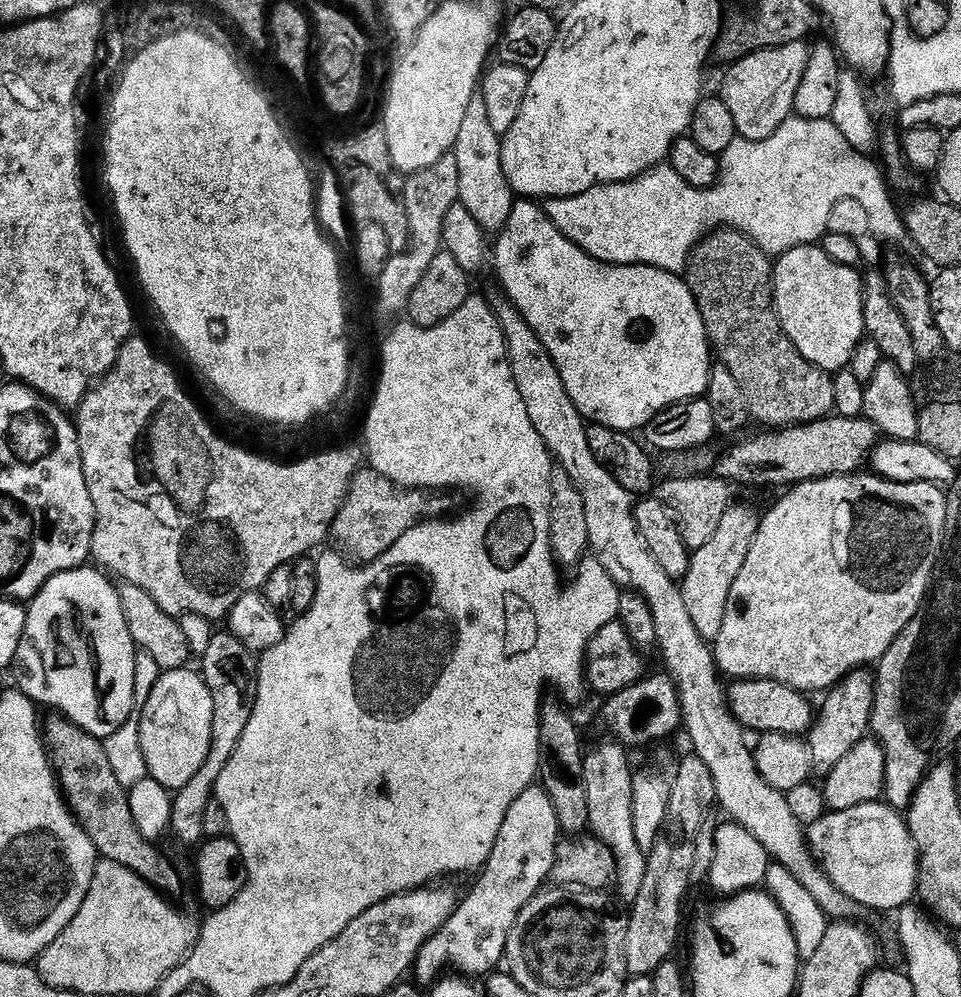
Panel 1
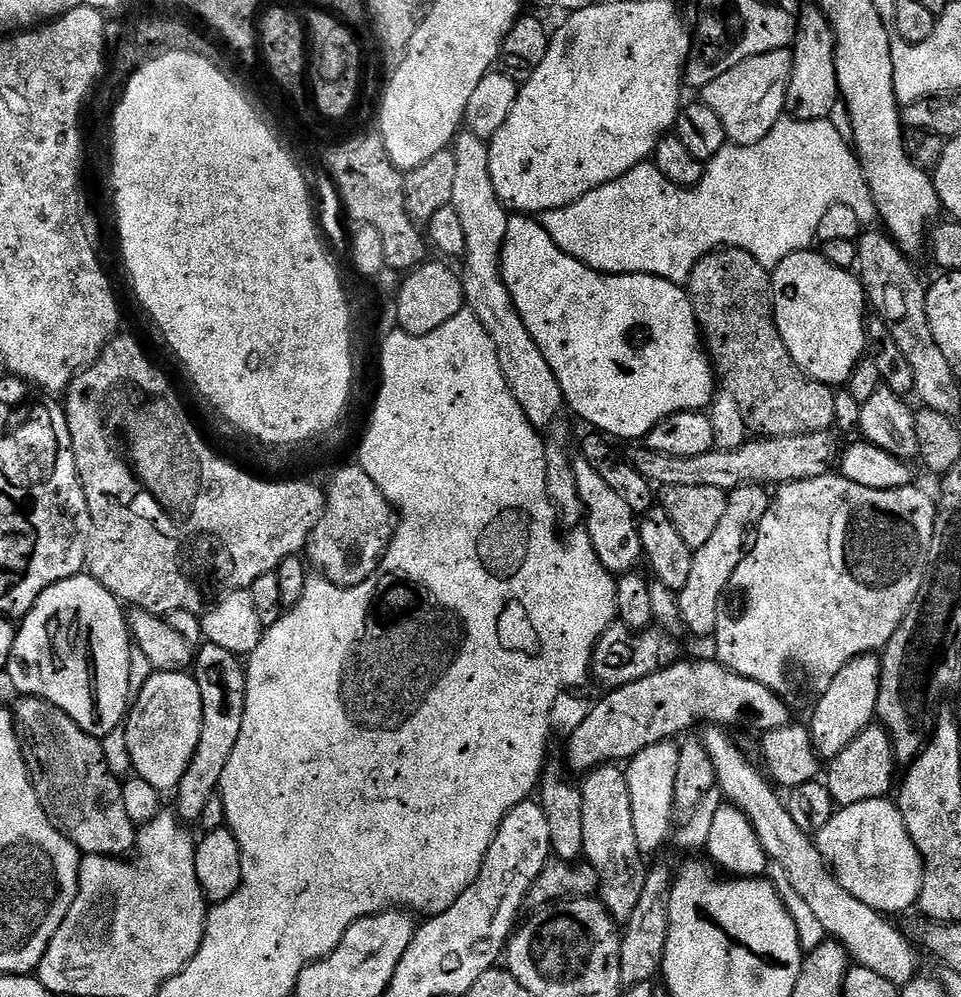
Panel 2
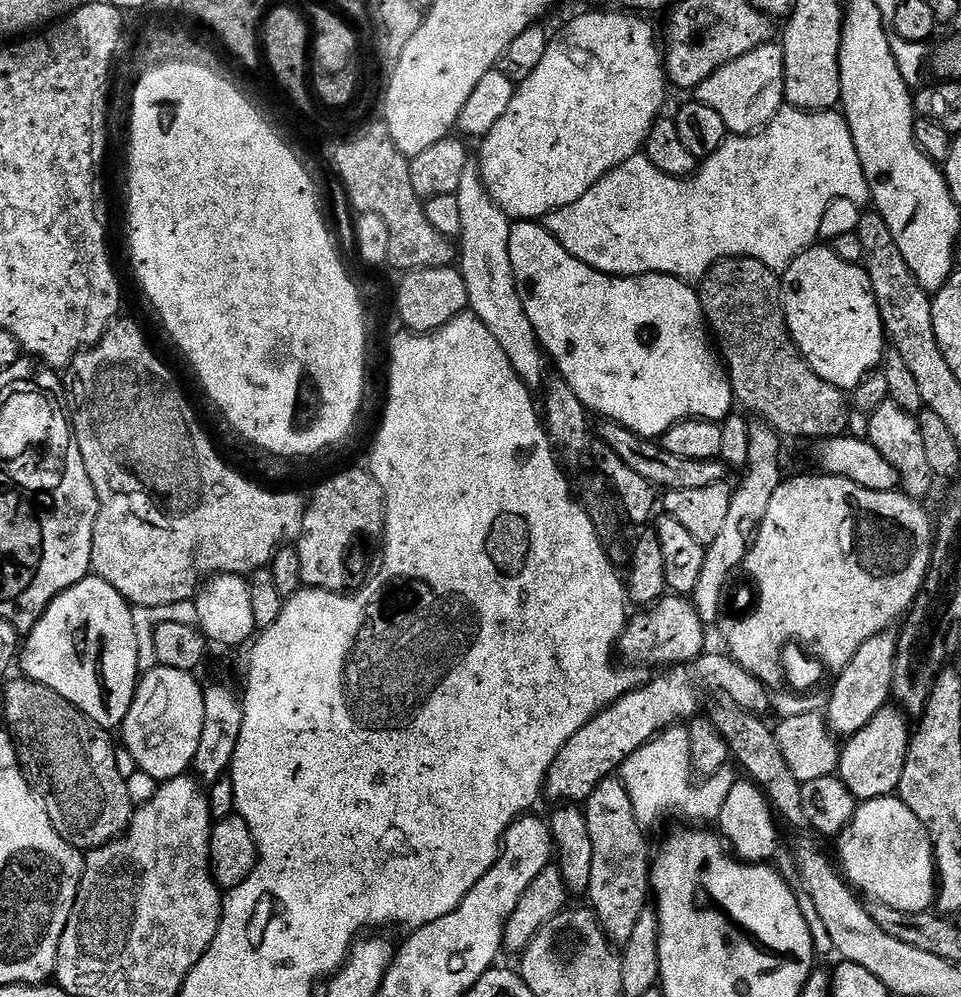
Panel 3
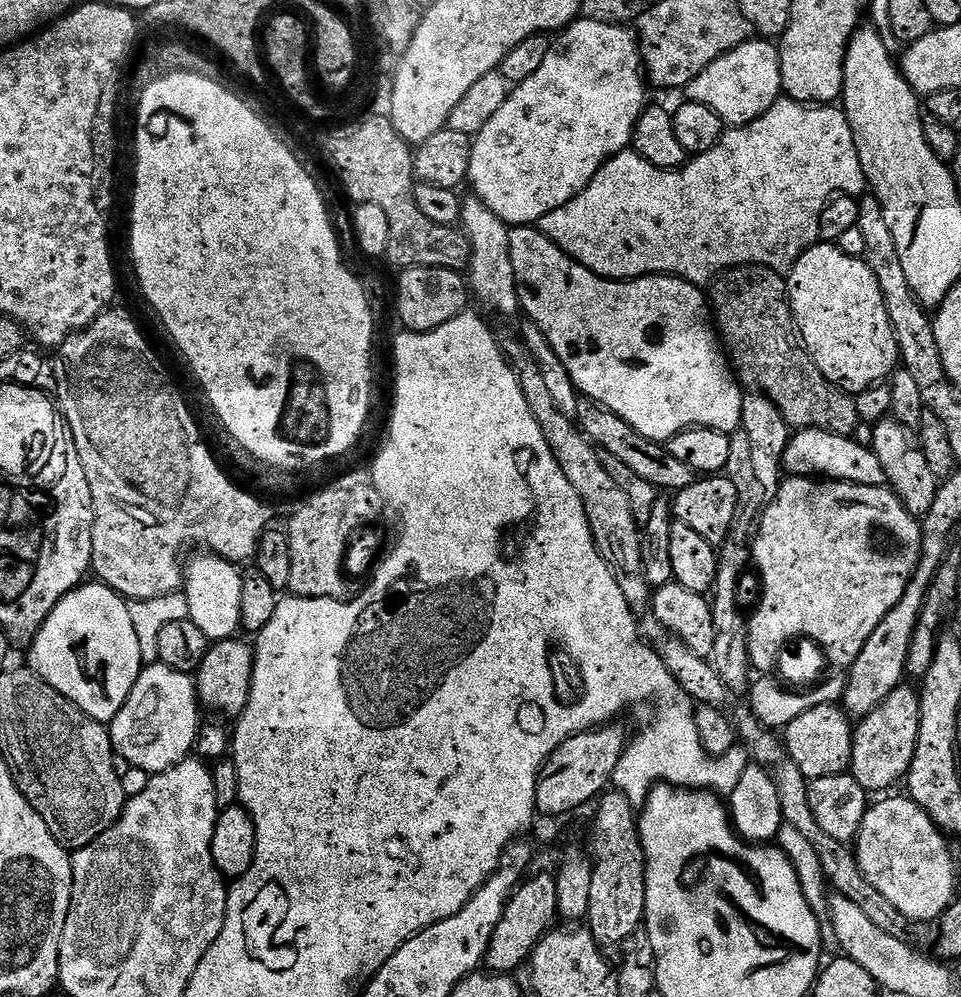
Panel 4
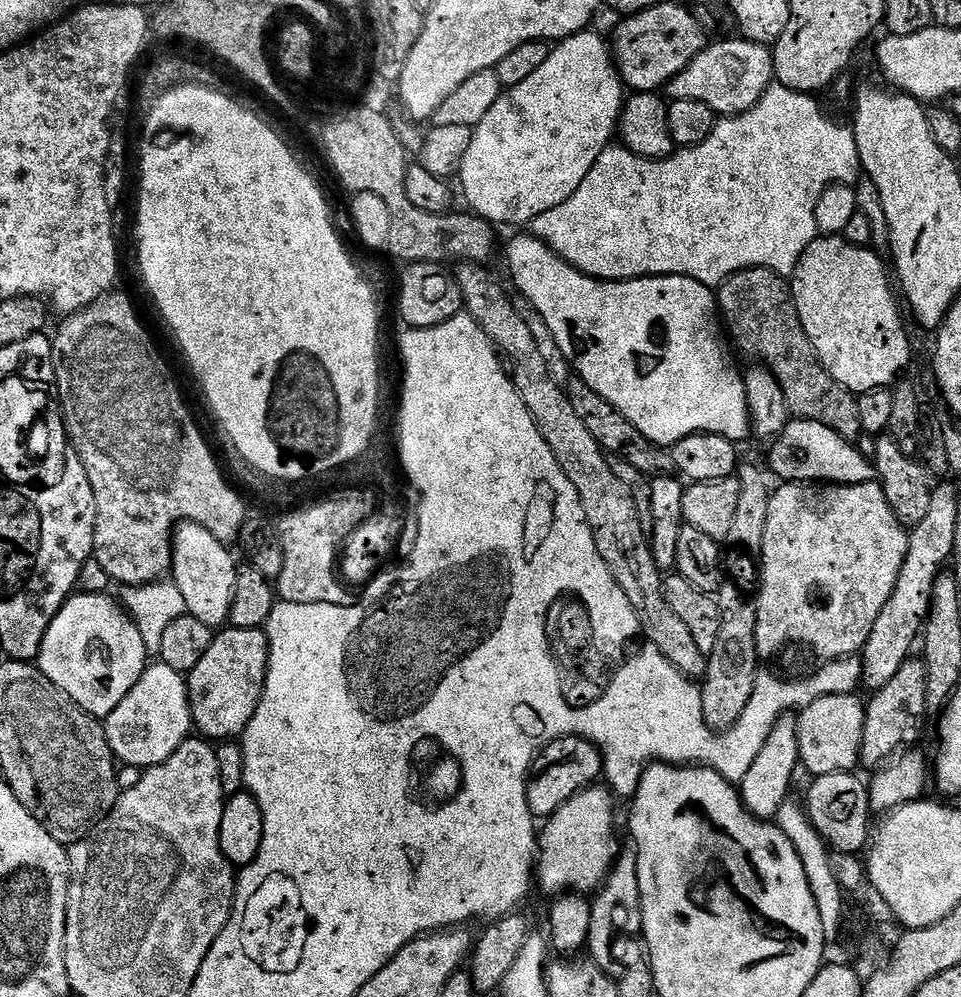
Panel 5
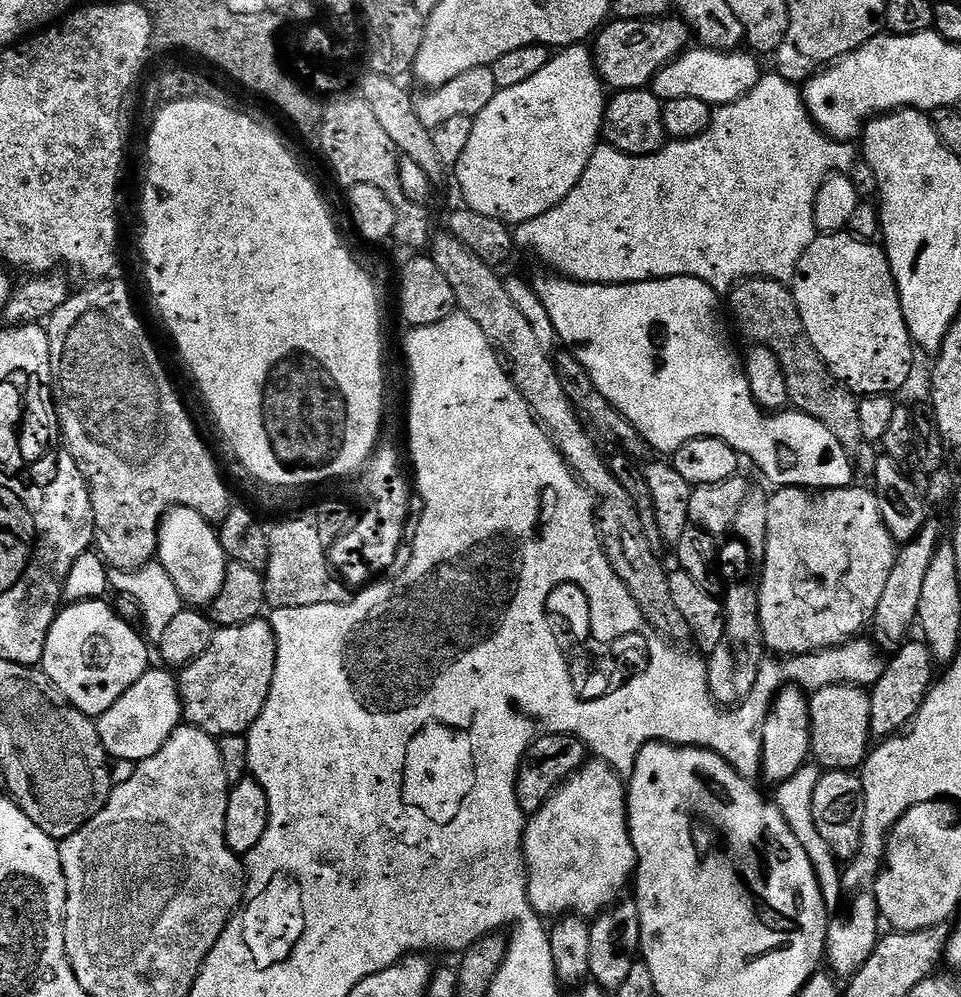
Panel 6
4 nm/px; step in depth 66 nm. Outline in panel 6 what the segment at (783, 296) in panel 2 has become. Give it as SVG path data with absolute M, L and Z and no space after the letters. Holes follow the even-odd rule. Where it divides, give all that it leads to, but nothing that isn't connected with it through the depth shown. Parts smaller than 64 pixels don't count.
M847 230L817 235L816 240L806 246L806 254L802 254L798 262L790 287L798 314L802 314L802 326L806 326L814 350L818 350L822 362L826 362L829 370L857 397L896 394L911 378L912 335L902 314L892 264L879 243L859 240Z

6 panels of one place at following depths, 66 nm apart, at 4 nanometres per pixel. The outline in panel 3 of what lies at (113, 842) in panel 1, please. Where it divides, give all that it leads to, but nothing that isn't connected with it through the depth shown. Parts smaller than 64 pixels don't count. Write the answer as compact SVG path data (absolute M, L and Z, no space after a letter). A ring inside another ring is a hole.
M9 679L4 688L6 731L16 747L16 756L20 759L20 768L28 779L28 785L39 793L40 805L46 810L54 830L58 830L66 842L81 850L100 848L112 840L119 840L132 822L134 805L127 793L125 773L120 773L116 748L108 737L111 736L109 729L97 728L75 706L66 702L62 694L54 694L54 690L33 680L19 679Z

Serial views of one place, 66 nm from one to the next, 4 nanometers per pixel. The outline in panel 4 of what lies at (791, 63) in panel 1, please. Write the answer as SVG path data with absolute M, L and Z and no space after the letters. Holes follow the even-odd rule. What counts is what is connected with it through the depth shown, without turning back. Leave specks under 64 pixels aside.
M749 38L734 50L722 54L686 89L687 99L694 104L710 106L725 125L740 128L754 122L782 96L782 66L779 47L768 38Z

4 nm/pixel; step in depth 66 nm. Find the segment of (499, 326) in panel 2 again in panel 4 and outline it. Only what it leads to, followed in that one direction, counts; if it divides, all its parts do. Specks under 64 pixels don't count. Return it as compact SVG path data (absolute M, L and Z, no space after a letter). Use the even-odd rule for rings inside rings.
M469 198L464 204L464 209L459 209L458 220L462 231L468 236L472 247L472 261L468 263L466 280L470 285L470 292L488 308L493 308L500 316L512 316L521 311L516 279L514 278L514 262L510 262L510 231L509 225L494 214L482 201Z

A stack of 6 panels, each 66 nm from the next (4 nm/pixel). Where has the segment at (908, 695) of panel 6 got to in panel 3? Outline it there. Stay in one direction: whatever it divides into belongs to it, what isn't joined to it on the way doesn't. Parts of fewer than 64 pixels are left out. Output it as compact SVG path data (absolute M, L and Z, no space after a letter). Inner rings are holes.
M887 706L878 710L862 730L843 741L840 749L838 777L857 802L893 795L902 780L913 729L908 729L909 717L899 707Z

